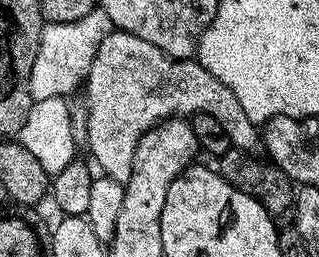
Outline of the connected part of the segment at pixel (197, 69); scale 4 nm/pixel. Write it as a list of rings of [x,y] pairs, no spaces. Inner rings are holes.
[[[112,30],[100,42],[96,50],[96,58],[92,62],[90,71],[84,77],[84,103],[87,108],[88,138],[85,147],[94,155],[93,163],[99,164],[101,175],[112,178],[122,185],[128,182],[128,178],[134,169],[134,151],[140,142],[140,138],[147,130],[164,120],[174,118],[189,118],[195,112],[212,114],[220,126],[224,126],[224,134],[228,134],[230,147],[238,148],[241,152],[258,154],[263,151],[262,133],[259,125],[244,114],[240,102],[236,102],[236,94],[220,82],[197,59],[176,60],[174,57],[161,52],[152,42],[144,42],[144,38],[136,38],[136,34]]]

